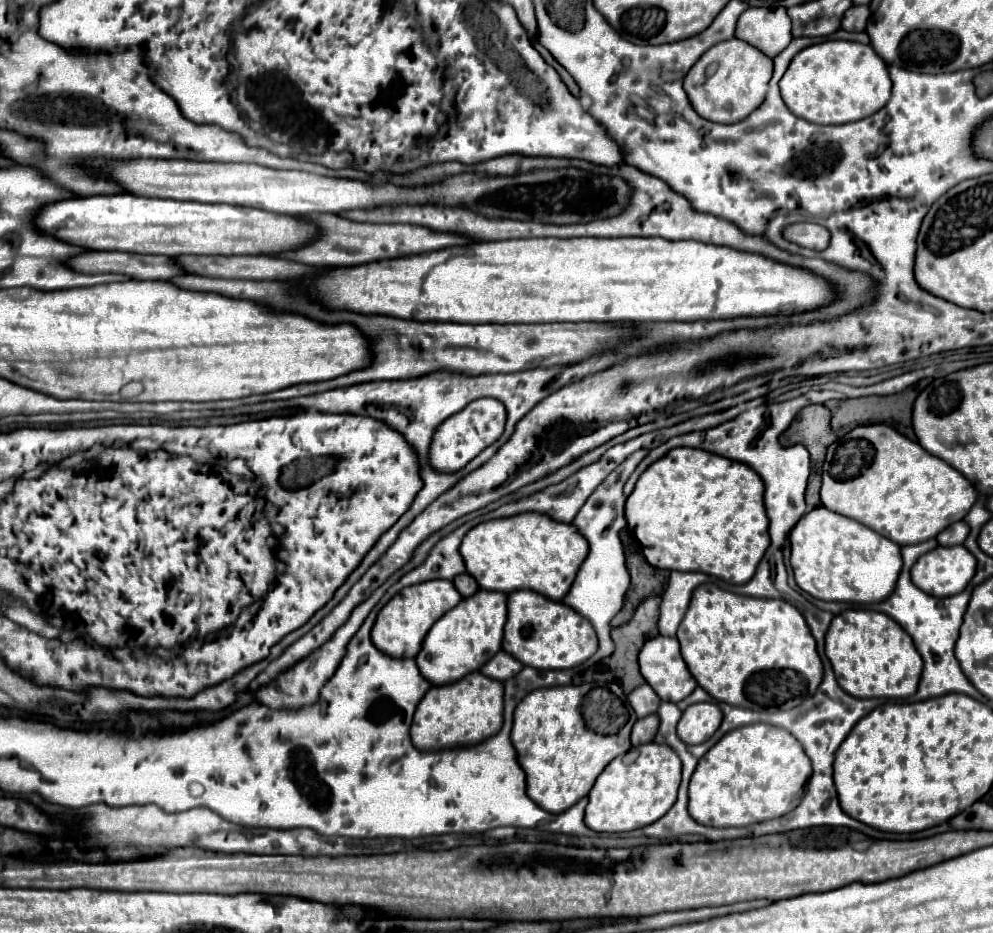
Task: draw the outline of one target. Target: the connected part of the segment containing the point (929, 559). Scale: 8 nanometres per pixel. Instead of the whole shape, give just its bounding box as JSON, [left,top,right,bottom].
[911,545,977,597]

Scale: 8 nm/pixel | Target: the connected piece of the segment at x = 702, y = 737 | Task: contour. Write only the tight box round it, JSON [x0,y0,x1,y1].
[677,703,723,745]

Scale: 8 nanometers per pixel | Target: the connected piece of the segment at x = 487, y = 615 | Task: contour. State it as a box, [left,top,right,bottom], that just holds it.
[417,589,507,685]

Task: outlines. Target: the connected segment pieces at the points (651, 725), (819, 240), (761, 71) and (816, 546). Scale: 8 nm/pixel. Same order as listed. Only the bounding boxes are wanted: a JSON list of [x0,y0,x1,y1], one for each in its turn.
[[631,715,659,747],[785,223,829,249],[683,39,773,123],[789,507,901,603]]

